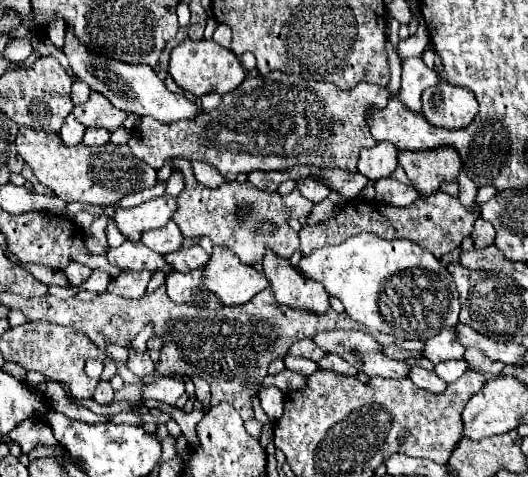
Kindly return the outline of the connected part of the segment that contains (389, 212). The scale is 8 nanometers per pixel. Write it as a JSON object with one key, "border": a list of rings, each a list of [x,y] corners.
{"border":[[[442,191],[434,193],[432,197],[420,197],[410,207],[394,207],[394,205],[384,205],[378,201],[352,199],[344,205],[344,209],[336,217],[322,221],[314,227],[304,225],[302,231],[298,233],[300,235],[300,251],[302,251],[302,255],[306,255],[306,253],[312,253],[312,249],[316,249],[316,247],[344,243],[352,235],[370,231],[370,233],[376,233],[386,239],[410,239],[410,241],[418,243],[420,247],[426,247],[436,259],[440,259],[442,255],[460,247],[462,239],[472,233],[478,213],[480,213],[478,203],[474,203],[474,211],[470,211],[460,203],[458,197],[452,197]]]}

